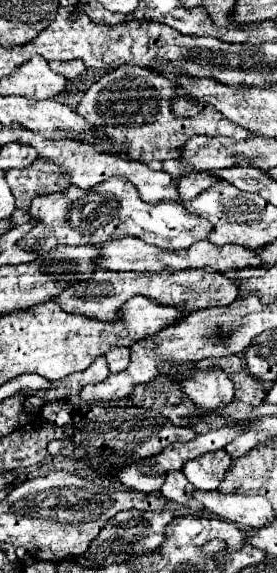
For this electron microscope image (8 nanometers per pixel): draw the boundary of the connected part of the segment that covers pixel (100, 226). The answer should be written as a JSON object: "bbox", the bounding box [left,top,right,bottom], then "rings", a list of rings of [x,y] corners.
{"bbox":[21,177,213,255],"rings":[[[111,177],[91,189],[79,189],[75,185],[71,185],[67,191],[63,193],[51,193],[51,195],[43,195],[43,197],[35,197],[31,203],[31,217],[37,219],[37,227],[31,229],[31,233],[21,241],[21,245],[27,249],[31,247],[31,251],[35,251],[37,255],[45,255],[49,249],[53,249],[55,245],[97,245],[97,243],[105,243],[107,239],[123,239],[123,237],[139,237],[149,245],[157,245],[165,251],[181,251],[191,247],[191,243],[197,243],[199,239],[207,239],[209,233],[213,231],[211,223],[203,217],[197,217],[193,213],[189,213],[181,203],[173,203],[173,201],[163,201],[163,203],[145,203],[139,199],[139,193],[135,191],[135,187],[131,187],[131,183],[119,179],[119,177]]]}

